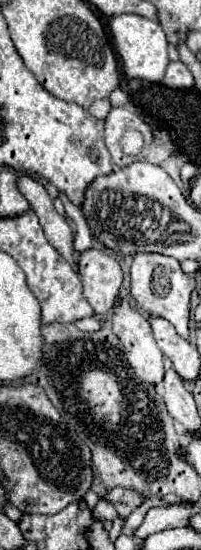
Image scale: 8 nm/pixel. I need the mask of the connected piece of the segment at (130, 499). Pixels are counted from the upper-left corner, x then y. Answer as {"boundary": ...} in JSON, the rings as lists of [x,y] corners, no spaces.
{"boundary":[[[113,488],[113,490],[107,492],[105,500],[109,500],[109,502],[115,504],[115,508],[117,508],[117,512],[119,512],[121,518],[127,518],[137,506],[143,504],[145,498],[139,496],[139,494],[135,494],[133,490],[127,490],[127,488]]]}

